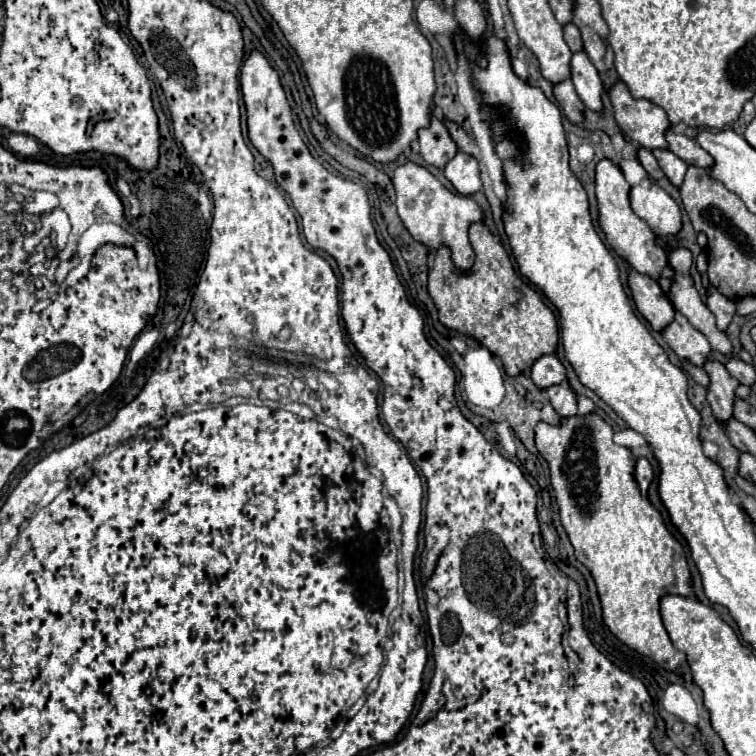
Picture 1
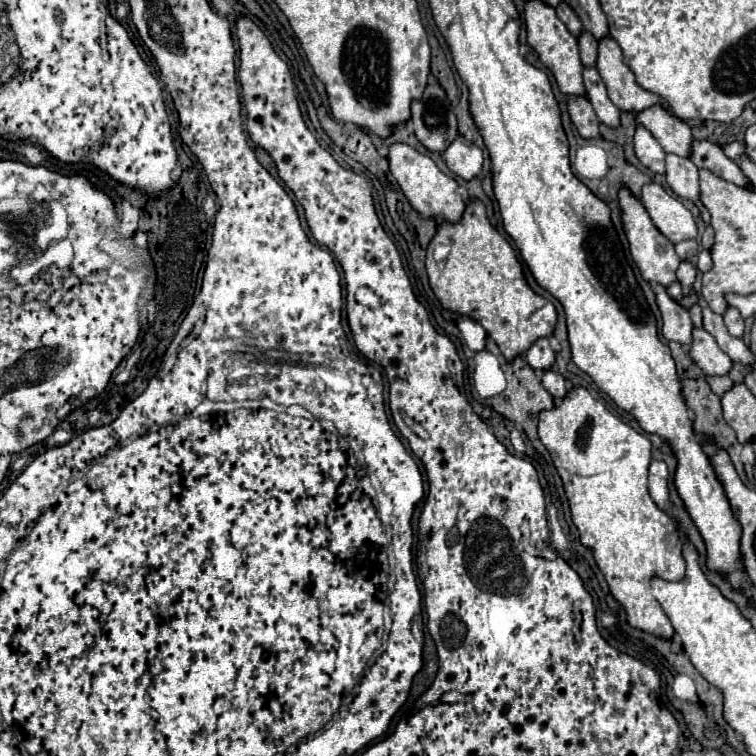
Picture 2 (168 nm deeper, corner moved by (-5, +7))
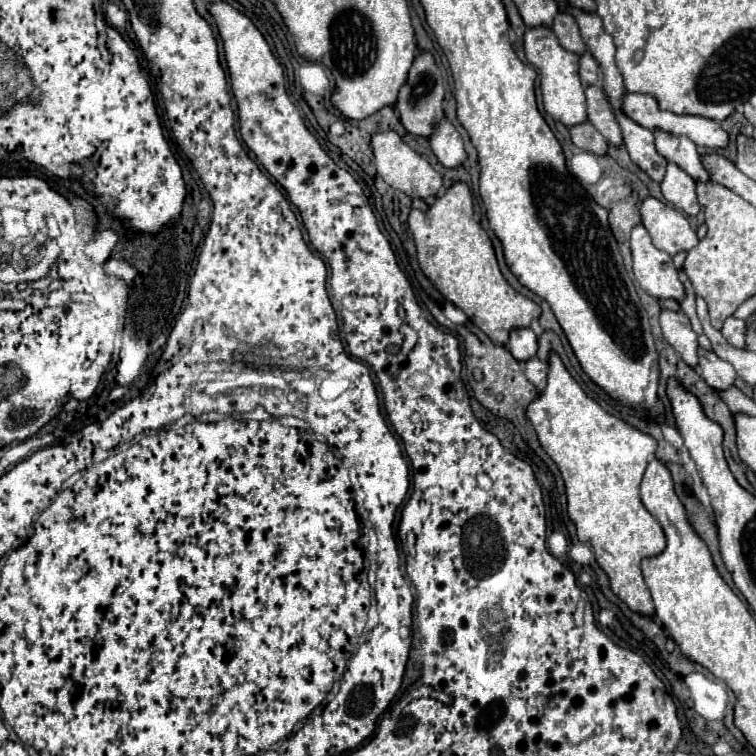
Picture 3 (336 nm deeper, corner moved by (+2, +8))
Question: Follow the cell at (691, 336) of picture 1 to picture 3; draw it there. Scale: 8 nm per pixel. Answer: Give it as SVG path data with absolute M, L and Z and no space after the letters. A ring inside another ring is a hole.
M702 347L698 349L698 373L714 389L726 389L736 379L736 371L728 361Z

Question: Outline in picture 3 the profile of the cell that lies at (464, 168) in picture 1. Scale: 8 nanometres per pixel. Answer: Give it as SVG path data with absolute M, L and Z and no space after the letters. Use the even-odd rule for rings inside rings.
M442 121L436 125L436 129L430 137L430 147L432 147L434 155L438 157L438 161L450 169L462 165L468 157L460 135L450 121Z

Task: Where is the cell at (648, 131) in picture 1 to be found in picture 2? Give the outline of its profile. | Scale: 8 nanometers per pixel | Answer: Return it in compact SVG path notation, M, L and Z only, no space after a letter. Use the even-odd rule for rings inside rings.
M661 106L639 112L635 118L657 138L657 142L667 154L677 154L683 158L691 156L693 136L691 128L683 120L679 120L677 116L669 116Z

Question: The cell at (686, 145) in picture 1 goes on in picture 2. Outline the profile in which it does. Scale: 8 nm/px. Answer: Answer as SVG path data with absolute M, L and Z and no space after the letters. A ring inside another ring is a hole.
M701 140L701 142L693 142L693 156L691 156L693 164L697 168L705 168L711 170L715 176L729 180L741 188L751 188L749 178L743 174L743 170L725 156L725 152L721 150L721 146Z

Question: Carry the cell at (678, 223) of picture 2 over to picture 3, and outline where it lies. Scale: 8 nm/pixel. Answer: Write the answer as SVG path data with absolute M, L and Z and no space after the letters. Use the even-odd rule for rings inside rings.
M648 195L640 205L642 225L652 237L652 243L670 253L676 255L678 251L690 251L694 245L698 245L696 231L690 227L686 217L676 211L674 207L658 201L656 197Z

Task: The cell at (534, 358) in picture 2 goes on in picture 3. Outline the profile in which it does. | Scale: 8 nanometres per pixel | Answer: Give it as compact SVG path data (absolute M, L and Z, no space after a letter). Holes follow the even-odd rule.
M514 329L514 331L510 333L508 347L510 347L510 353L514 355L514 359L526 361L526 359L536 357L538 337L534 335L532 329Z

